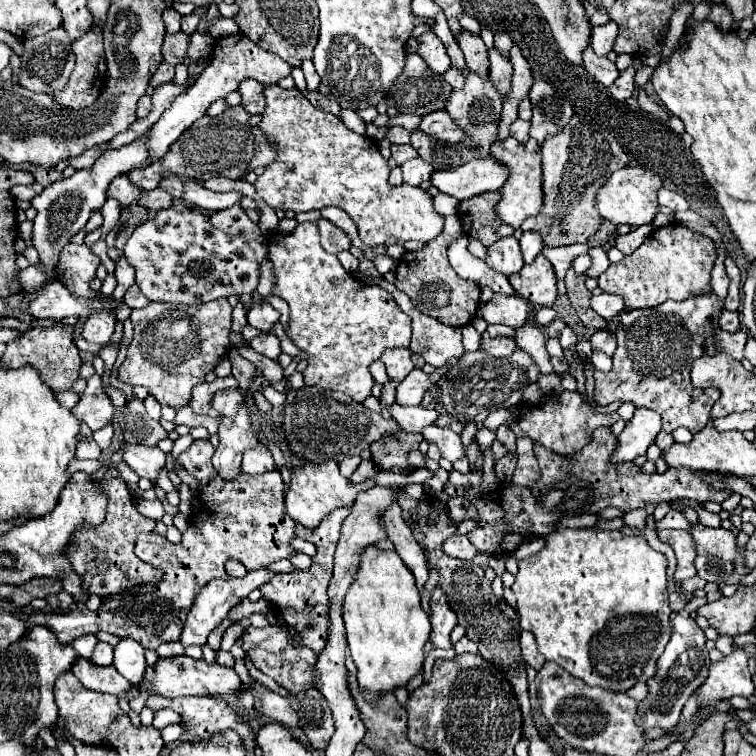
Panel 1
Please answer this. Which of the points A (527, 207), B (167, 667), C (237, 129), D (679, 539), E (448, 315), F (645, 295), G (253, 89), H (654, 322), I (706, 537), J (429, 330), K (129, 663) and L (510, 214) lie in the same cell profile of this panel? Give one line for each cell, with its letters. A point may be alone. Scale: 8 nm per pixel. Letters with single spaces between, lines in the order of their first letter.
A L
B
C
D
E
F
G
H
I
J
K

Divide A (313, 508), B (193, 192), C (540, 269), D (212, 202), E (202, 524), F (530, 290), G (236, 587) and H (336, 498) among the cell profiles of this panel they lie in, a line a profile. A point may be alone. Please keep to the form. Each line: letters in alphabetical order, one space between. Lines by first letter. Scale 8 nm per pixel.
A H
B D
C F
E
G

